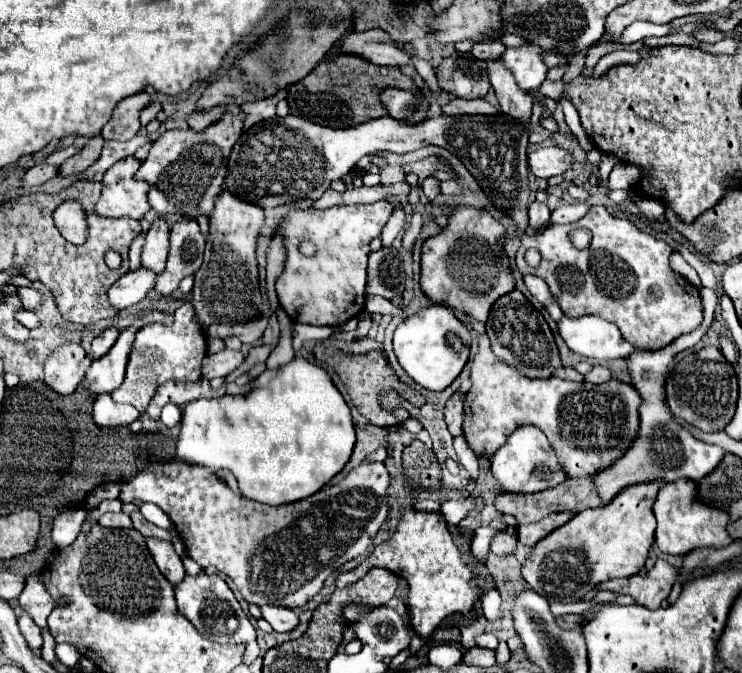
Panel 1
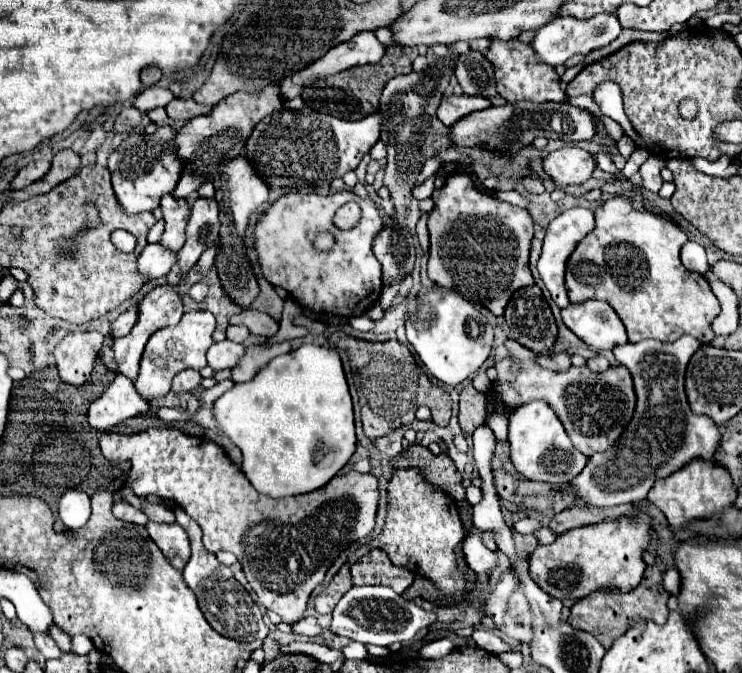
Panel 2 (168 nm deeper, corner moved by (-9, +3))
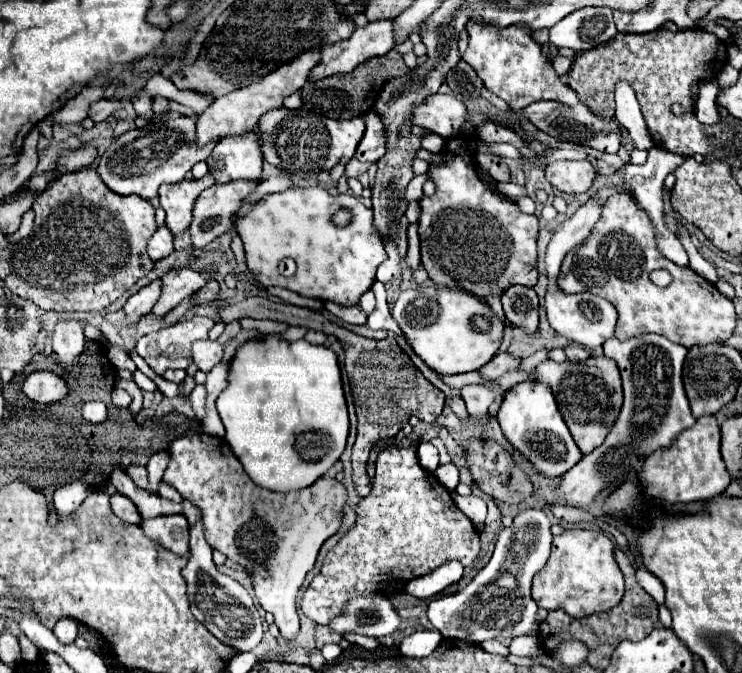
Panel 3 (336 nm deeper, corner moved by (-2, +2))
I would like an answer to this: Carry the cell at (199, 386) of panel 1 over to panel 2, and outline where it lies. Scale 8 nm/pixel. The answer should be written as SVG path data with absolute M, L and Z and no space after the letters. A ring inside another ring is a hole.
M187 368L187 370L179 372L179 374L175 374L171 390L173 390L175 394L181 394L181 392L195 392L199 386L201 386L201 374L197 372L197 370Z

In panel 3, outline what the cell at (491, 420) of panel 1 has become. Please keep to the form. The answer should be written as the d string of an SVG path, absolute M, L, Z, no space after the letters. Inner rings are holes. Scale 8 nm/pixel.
M590 357L586 363L554 363L546 359L536 367L532 381L542 381L552 389L558 409L582 453L590 453L604 443L622 407L622 383L616 361L608 357Z

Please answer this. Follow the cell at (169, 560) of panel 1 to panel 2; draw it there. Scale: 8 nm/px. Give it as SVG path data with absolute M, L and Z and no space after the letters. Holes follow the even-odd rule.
M147 522L147 532L153 538L153 542L161 548L165 558L177 568L183 570L189 562L189 538L187 532L175 522L175 524L159 524L159 522Z

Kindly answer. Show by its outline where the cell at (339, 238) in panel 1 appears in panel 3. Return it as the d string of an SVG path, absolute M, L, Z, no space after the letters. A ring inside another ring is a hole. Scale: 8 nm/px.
M292 187L282 193L272 193L260 199L258 203L244 205L238 213L236 221L236 231L244 243L246 251L246 263L248 269L258 277L258 281L264 287L284 287L290 289L302 297L312 297L320 301L332 301L336 305L356 305L360 295L366 293L372 283L376 281L376 269L382 261L386 261L386 249L372 233L372 209L366 207L362 201L358 201L352 195L328 195L326 189L322 187ZM340 207L348 207L352 211L352 223L344 229L332 225L332 213L336 213ZM286 257L292 257L298 265L298 271L294 277L282 277L278 273L278 263Z

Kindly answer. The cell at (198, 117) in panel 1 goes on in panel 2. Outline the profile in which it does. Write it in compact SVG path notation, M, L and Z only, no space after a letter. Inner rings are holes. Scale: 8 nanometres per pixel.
M175 98L175 100L171 100L171 102L167 104L165 110L171 120L175 120L175 122L181 120L181 122L185 122L185 120L195 118L195 116L199 116L199 114L207 114L211 108L209 108L209 106L201 106L201 104L197 104L195 100Z

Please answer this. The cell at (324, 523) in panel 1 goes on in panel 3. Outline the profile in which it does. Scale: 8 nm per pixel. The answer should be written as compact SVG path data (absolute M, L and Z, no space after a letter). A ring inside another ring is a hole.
M184 435L176 437L168 445L168 467L164 471L162 481L174 487L182 499L192 501L202 511L204 523L204 539L208 545L220 553L224 553L230 561L242 565L246 573L252 577L254 593L264 611L272 613L280 635L284 639L294 639L298 635L298 613L296 613L296 595L304 585L306 575L312 571L318 551L326 539L330 539L342 523L342 515L346 509L346 487L332 479L320 477L310 487L290 491L290 493L272 493L268 489L258 487L244 471L242 463L236 459L232 449L224 439L212 435Z

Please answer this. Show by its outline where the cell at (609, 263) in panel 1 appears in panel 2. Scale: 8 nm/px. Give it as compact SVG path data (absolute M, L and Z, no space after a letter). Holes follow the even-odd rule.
M615 196L607 200L603 206L595 210L595 230L585 238L585 242L579 242L579 248L571 254L567 262L567 274L565 274L565 286L571 302L585 302L591 298L605 300L613 306L613 310L619 314L627 328L629 342L639 342L645 338L655 338L661 342L675 342L683 334L689 334L697 338L703 346L711 344L715 340L715 334L711 330L713 318L721 312L721 304L717 296L711 292L709 282L703 274L689 272L681 260L679 250L687 242L685 232L669 218L665 218L659 212L639 212L633 208L631 198Z

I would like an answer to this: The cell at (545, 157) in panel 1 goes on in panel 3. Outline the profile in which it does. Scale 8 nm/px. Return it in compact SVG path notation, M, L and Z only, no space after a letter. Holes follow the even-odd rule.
M554 161L546 167L546 179L564 193L584 193L590 189L596 169L590 161Z

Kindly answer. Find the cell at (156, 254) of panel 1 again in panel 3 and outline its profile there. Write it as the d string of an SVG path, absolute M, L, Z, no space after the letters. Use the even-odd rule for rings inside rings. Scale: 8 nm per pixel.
M206 175L200 181L180 181L176 185L162 185L158 191L158 199L162 209L166 211L166 227L172 229L172 235L178 239L188 227L192 219L192 207L200 191L214 185L214 177Z

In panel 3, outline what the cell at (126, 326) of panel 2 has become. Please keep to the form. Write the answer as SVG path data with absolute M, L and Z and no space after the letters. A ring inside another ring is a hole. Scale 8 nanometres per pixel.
M160 279L152 281L150 285L142 287L138 293L134 293L126 305L124 305L124 313L126 313L126 323L128 327L136 327L138 321L148 315L148 311L152 311L154 303L160 297Z

